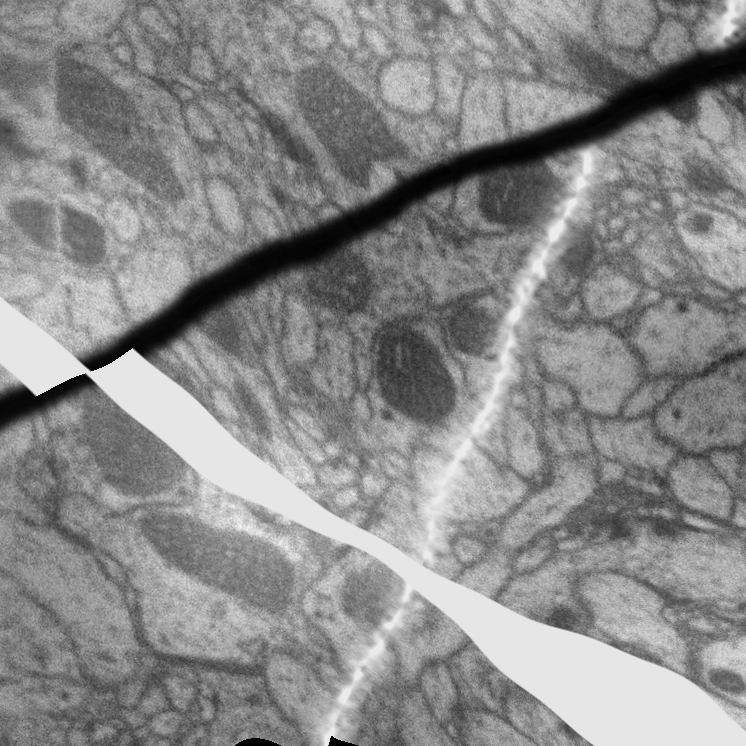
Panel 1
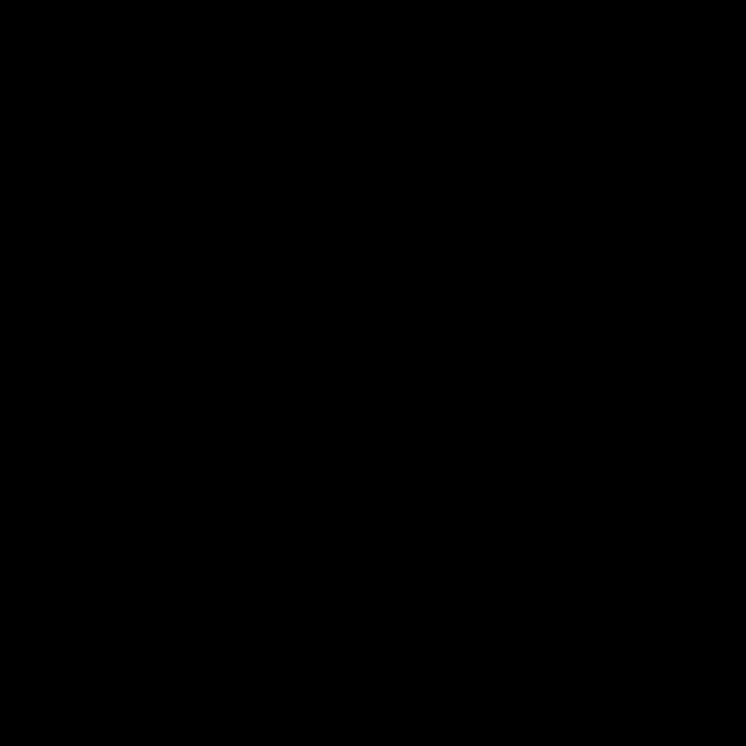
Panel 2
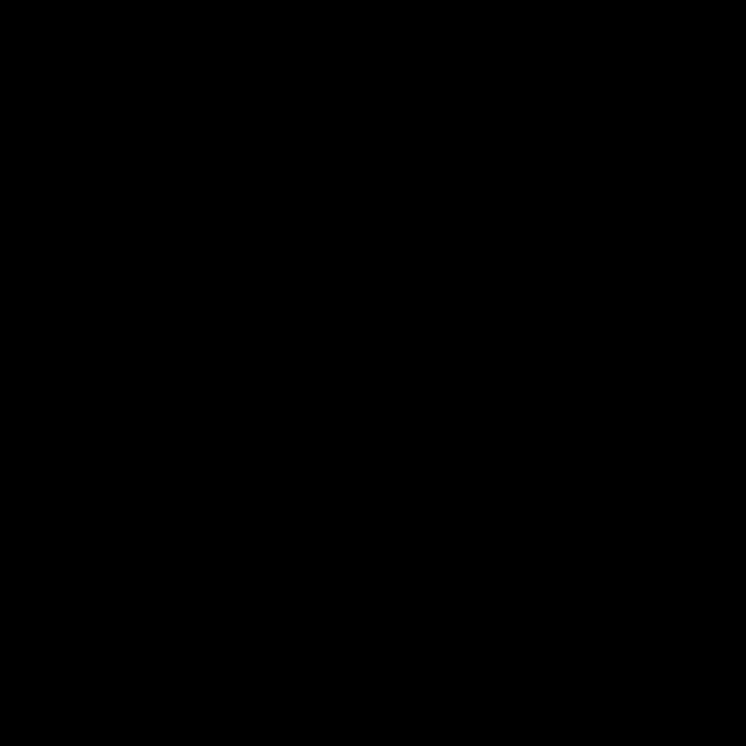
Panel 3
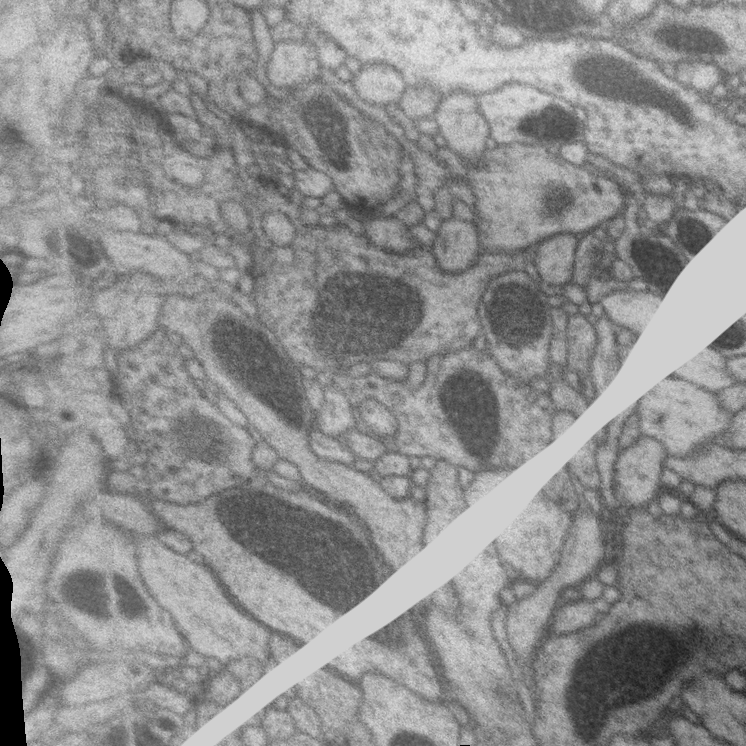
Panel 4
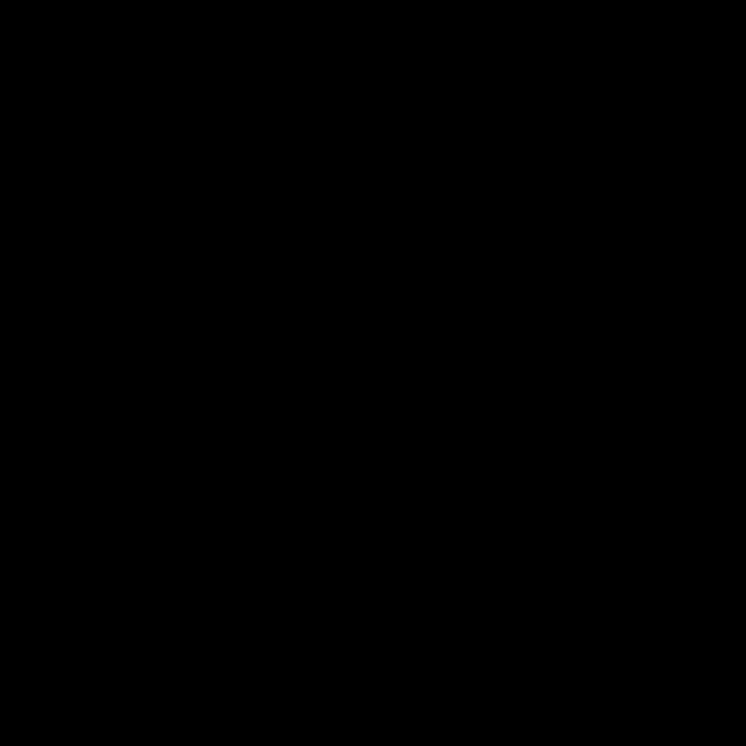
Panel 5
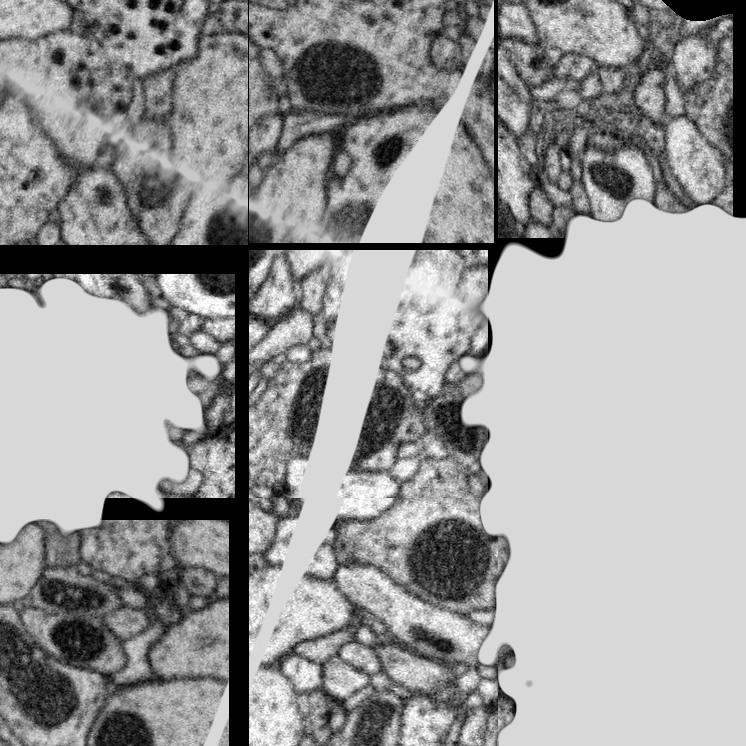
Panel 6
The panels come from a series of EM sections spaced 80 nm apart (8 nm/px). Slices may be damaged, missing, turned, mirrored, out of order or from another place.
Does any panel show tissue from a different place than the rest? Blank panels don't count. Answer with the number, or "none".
6

